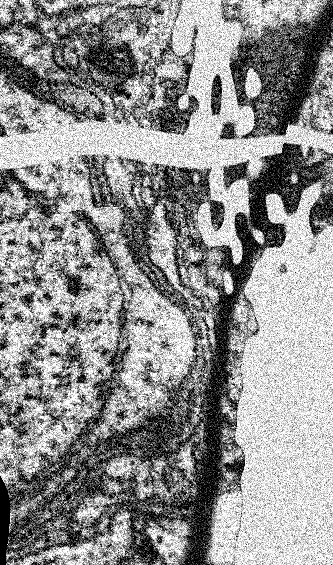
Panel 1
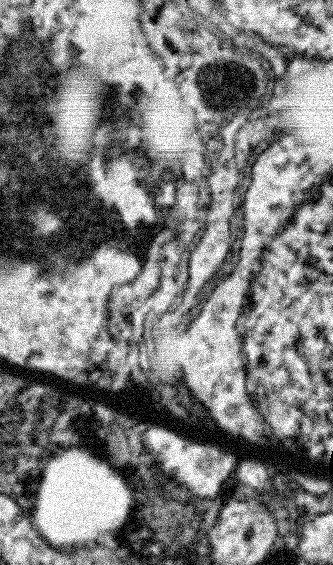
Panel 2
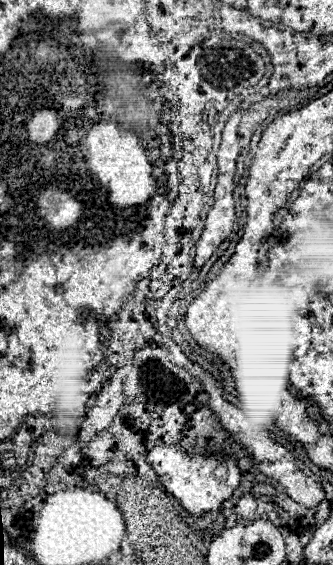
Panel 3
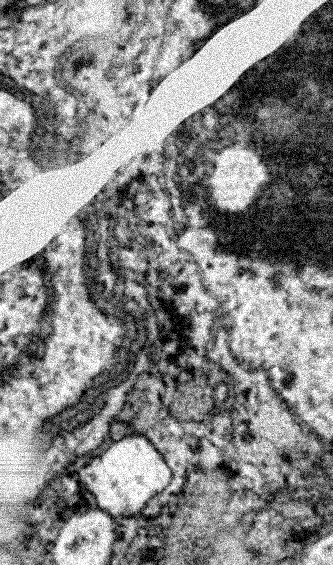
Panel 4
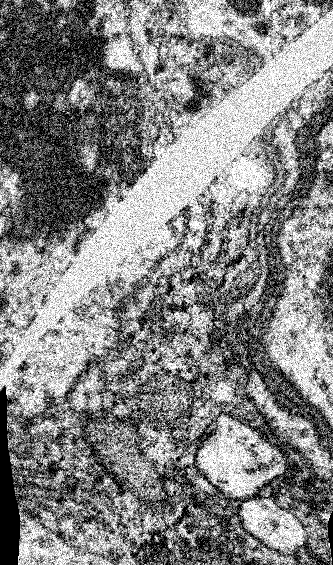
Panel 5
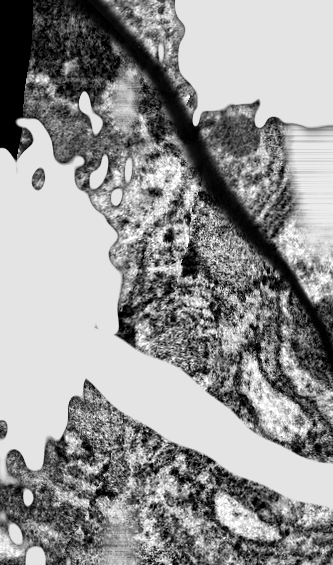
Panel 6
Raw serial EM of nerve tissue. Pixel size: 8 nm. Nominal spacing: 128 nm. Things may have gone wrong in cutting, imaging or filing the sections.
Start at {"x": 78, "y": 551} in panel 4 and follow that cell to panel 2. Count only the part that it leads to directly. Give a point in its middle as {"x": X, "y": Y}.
{"x": 241, "y": 536}

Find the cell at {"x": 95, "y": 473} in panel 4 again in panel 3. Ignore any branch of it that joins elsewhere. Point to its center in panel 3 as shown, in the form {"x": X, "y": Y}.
{"x": 200, "y": 484}

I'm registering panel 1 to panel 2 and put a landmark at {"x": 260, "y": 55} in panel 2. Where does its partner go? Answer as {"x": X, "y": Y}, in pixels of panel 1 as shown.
{"x": 70, "y": 27}

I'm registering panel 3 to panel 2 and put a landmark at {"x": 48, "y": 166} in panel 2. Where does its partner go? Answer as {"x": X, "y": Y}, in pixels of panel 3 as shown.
{"x": 62, "y": 157}

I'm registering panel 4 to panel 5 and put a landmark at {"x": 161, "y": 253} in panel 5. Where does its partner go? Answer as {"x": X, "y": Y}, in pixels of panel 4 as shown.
{"x": 199, "y": 252}

